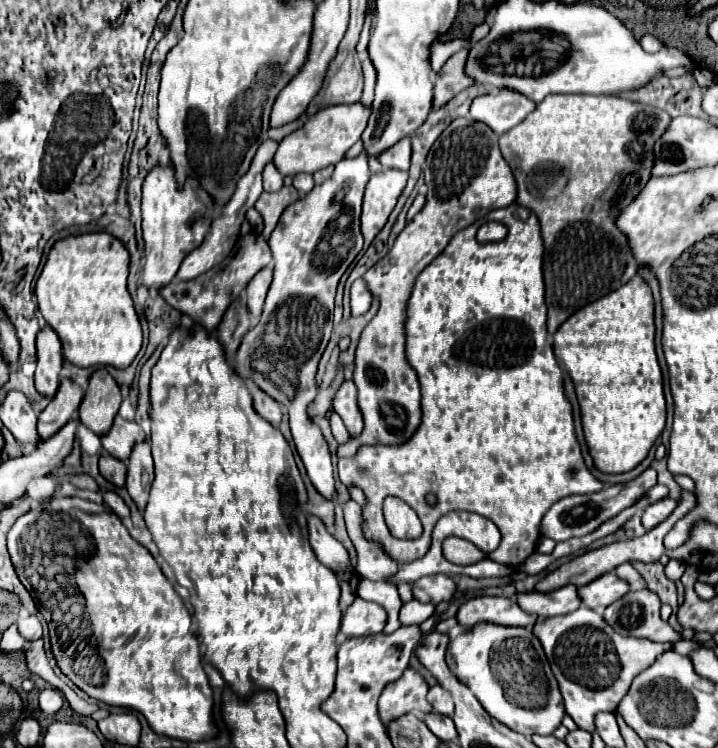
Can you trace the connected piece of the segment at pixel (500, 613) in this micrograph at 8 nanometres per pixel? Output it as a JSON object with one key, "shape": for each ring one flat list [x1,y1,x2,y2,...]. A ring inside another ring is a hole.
{"shape":[[480,596,472,598,458,610,458,624,464,628,476,626,480,622,500,624,500,626,522,626,532,628,538,620,536,614,524,612,516,600,500,596]]}

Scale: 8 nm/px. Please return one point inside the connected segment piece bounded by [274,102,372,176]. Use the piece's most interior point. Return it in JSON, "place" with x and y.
{"place":[322,141]}

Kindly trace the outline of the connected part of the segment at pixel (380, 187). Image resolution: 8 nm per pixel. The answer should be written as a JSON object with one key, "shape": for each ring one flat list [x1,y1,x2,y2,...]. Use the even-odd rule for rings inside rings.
{"shape":[[382,170,380,174,374,174,370,178,362,202,362,216,360,216,364,248,370,246,374,236,386,224,390,212,396,206,398,196,406,186,406,180,408,180,408,172,400,172,400,170]]}

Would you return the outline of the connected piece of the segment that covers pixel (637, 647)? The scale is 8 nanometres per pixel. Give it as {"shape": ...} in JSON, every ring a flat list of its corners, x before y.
{"shape":[[580,606,572,614,538,622,534,626,534,636,540,640,560,684,566,712,578,724,578,728,588,732,594,732,594,714,614,712,632,678,640,670,648,668,660,652,670,650,670,644,616,634,598,612,588,610,586,606]]}

